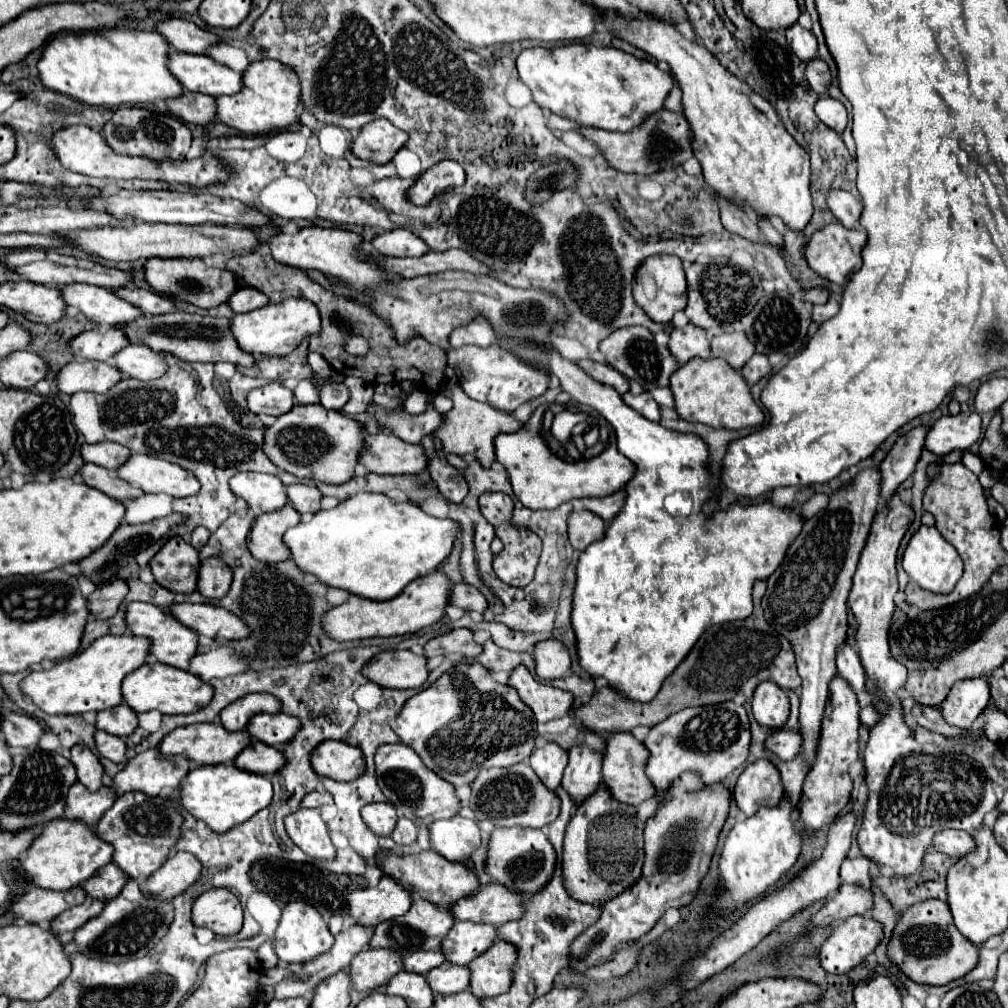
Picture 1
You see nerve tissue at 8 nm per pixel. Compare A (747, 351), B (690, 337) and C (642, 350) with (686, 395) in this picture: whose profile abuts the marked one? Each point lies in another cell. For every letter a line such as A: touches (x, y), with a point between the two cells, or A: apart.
A: touches (726, 361)
B: touches (695, 357)
C: touches (672, 374)

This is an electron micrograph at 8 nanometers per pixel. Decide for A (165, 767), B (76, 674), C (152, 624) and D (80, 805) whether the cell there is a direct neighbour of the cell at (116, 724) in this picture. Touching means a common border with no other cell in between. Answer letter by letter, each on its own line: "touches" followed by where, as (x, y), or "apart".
A: apart
B: touches (110, 707)
C: apart
D: apart

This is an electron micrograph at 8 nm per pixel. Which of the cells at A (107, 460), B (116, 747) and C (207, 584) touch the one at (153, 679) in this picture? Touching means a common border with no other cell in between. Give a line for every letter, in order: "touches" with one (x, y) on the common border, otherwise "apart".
A: apart
B: apart
C: apart

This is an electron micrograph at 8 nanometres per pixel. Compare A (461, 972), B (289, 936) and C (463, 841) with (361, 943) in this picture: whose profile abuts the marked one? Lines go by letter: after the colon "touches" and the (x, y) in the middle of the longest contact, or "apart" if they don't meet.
A: apart
B: touches (323, 953)
C: apart

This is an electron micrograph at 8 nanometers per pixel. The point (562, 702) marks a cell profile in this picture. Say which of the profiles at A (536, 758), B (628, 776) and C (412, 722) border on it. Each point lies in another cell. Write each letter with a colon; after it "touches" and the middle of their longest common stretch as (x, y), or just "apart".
A: apart
B: apart
C: touches (523, 701)

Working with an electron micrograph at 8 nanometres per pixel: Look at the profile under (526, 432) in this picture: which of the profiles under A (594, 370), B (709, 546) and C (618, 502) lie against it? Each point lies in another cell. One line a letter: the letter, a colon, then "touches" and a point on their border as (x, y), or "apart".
A: apart
B: touches (625, 456)
C: touches (602, 496)

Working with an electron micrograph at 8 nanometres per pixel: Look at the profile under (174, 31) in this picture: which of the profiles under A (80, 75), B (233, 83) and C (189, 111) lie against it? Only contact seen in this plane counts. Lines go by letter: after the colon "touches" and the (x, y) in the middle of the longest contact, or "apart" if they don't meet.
A: touches (165, 38)
B: touches (188, 52)
C: apart

